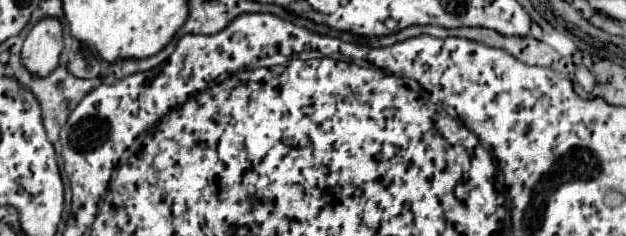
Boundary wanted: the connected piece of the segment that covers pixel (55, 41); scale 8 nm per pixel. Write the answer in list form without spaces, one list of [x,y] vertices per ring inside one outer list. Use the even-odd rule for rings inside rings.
[[[41,19],[27,35],[21,49],[21,63],[35,77],[47,77],[59,63],[63,31],[57,19]]]

